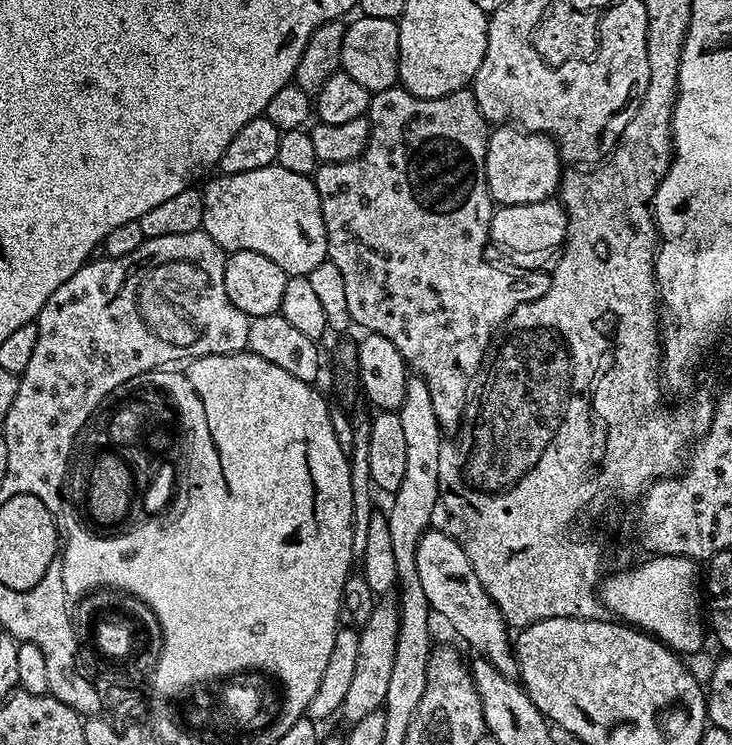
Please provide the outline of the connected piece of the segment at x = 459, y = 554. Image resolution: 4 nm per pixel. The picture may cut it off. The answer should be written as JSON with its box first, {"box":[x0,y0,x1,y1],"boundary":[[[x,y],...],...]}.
{"box":[416,532,519,677],"boundary":[[[424,532],[416,550],[418,577],[431,611],[437,617],[440,615],[476,651],[477,657],[490,661],[494,670],[498,670],[503,676],[519,677],[510,626],[504,621],[504,616],[490,594],[486,594],[482,582],[478,582],[478,574],[474,574],[474,566],[464,545],[455,535],[445,532]]]}

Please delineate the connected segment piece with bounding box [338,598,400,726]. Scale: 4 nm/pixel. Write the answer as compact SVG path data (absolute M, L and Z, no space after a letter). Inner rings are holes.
M395 599L384 600L373 607L370 618L359 629L360 641L358 642L358 660L354 665L354 674L342 701L338 713L339 719L345 720L345 725L351 726L358 723L366 714L379 712L384 707L386 690L389 689L390 674L393 671L395 642L398 640L400 609Z

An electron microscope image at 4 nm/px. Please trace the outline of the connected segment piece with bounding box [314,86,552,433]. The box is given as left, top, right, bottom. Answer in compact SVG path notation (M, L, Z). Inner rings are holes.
M402 86L387 88L381 92L371 93L366 115L370 126L370 138L362 154L350 162L320 164L314 173L318 198L322 206L322 222L326 226L327 259L332 260L334 266L338 266L344 279L346 307L350 309L353 325L357 329L364 328L360 330L365 333L382 334L382 338L394 342L394 347L398 350L398 354L402 354L409 369L415 375L420 376L422 382L426 382L426 390L430 390L430 403L434 406L434 418L438 418L441 429L445 433L455 433L459 429L460 421L464 419L464 406L468 402L470 389L485 363L486 353L494 337L503 329L504 323L508 321L510 314L514 314L518 305L525 304L527 300L542 298L542 294L550 290L552 277L547 271L514 270L514 272L507 272L504 266L487 261L483 257L483 248L489 242L488 231L494 211L494 201L488 192L488 179L484 169L490 125L484 119L482 110L478 110L478 102L472 91L468 88L460 88L457 92L451 92L442 98L420 100Z

